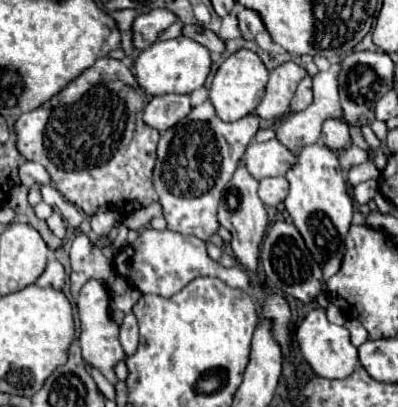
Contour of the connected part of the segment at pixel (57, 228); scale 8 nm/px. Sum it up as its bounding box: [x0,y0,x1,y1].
[47,212,65,238]

